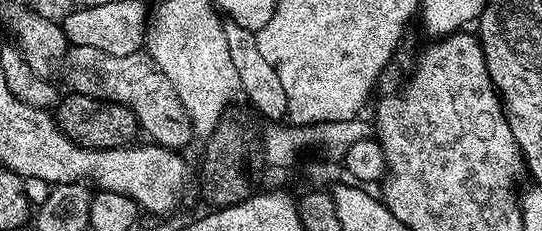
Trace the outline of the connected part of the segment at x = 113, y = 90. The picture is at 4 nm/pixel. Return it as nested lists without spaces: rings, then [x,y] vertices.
[[[72,46],[68,50],[63,76],[73,93],[126,106],[136,115],[143,135],[148,135],[149,141],[162,148],[184,150],[194,140],[192,123],[186,106],[182,106],[182,98],[178,98],[178,90],[170,78],[162,74],[156,61],[143,51],[127,54],[126,57],[112,57],[100,49]]]

